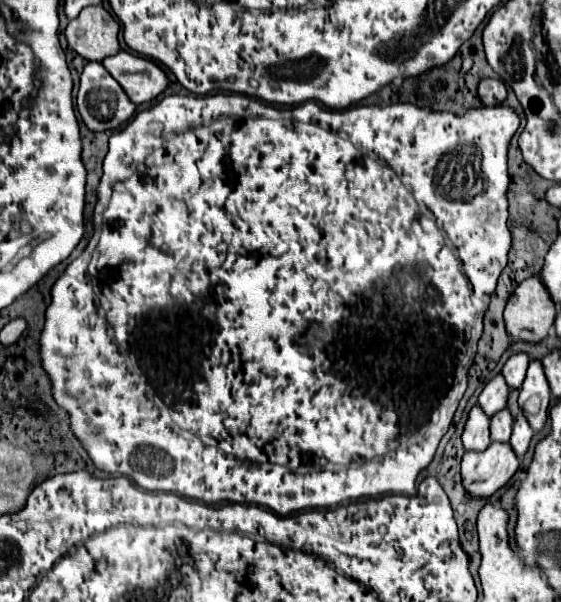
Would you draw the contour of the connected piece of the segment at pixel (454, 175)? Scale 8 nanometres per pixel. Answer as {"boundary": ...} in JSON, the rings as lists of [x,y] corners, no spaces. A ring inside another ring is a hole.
{"boundary":[[[175,94],[175,96],[165,96],[153,108],[139,112],[123,130],[115,132],[109,138],[109,152],[103,162],[103,176],[97,186],[97,206],[93,212],[95,227],[100,228],[103,224],[101,238],[93,252],[93,258],[91,258],[91,248],[87,248],[79,258],[75,258],[67,266],[61,278],[53,284],[51,304],[47,306],[47,312],[45,312],[45,328],[39,338],[39,360],[41,360],[41,368],[47,372],[51,380],[53,400],[57,402],[59,408],[63,408],[69,414],[71,432],[81,442],[83,450],[87,452],[95,468],[101,472],[109,472],[109,474],[129,476],[139,488],[149,490],[149,492],[177,492],[179,496],[201,500],[205,504],[219,504],[219,502],[257,504],[257,506],[265,506],[273,510],[279,516],[287,516],[287,514],[301,510],[333,508],[333,506],[339,506],[351,500],[359,500],[359,498],[381,498],[387,494],[415,494],[417,492],[415,480],[419,472],[431,464],[435,450],[439,446],[439,440],[449,430],[449,424],[459,406],[459,400],[463,398],[467,390],[467,372],[475,358],[477,340],[481,336],[481,330],[477,326],[477,308],[471,302],[471,296],[477,296],[479,300],[487,302],[489,296],[495,292],[501,270],[507,266],[507,254],[511,248],[511,230],[507,226],[507,218],[509,218],[509,212],[507,212],[507,206],[509,206],[507,204],[507,186],[509,186],[507,150],[509,150],[509,142],[513,134],[517,132],[519,124],[521,124],[519,116],[507,106],[471,108],[465,114],[453,114],[453,112],[439,112],[433,108],[419,108],[409,102],[389,104],[383,108],[381,106],[357,106],[349,110],[329,110],[325,106],[319,106],[317,102],[305,102],[305,104],[283,110],[283,108],[273,108],[269,104],[263,104],[261,100],[239,96],[239,94],[211,94],[211,96],[197,96],[197,98]],[[95,296],[99,300],[99,308],[103,308],[103,316],[97,312]],[[107,326],[113,328],[115,340],[107,336]],[[133,456],[141,458],[141,464],[133,466],[131,462]]]}

